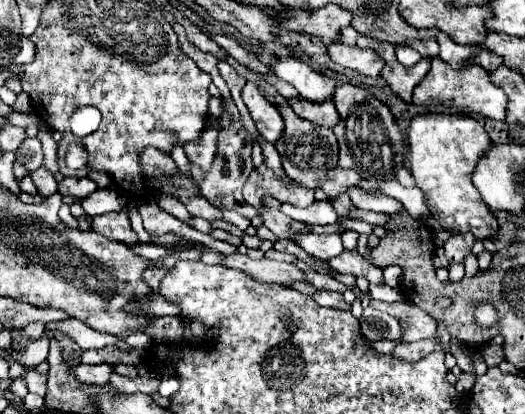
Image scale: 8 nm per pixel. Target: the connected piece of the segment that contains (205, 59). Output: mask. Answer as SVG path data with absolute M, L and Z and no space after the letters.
M184 38L184 40L178 40L178 44L180 44L180 50L182 50L186 56L190 56L190 58L198 64L200 70L204 70L204 72L208 72L208 74L212 76L212 82L214 82L216 88L220 90L222 98L230 98L230 90L228 90L228 86L226 86L226 82L224 82L224 78L220 76L218 66L216 66L218 60L216 60L214 56L210 56L210 54L204 54L204 52L198 50L196 46L192 46L186 38Z

